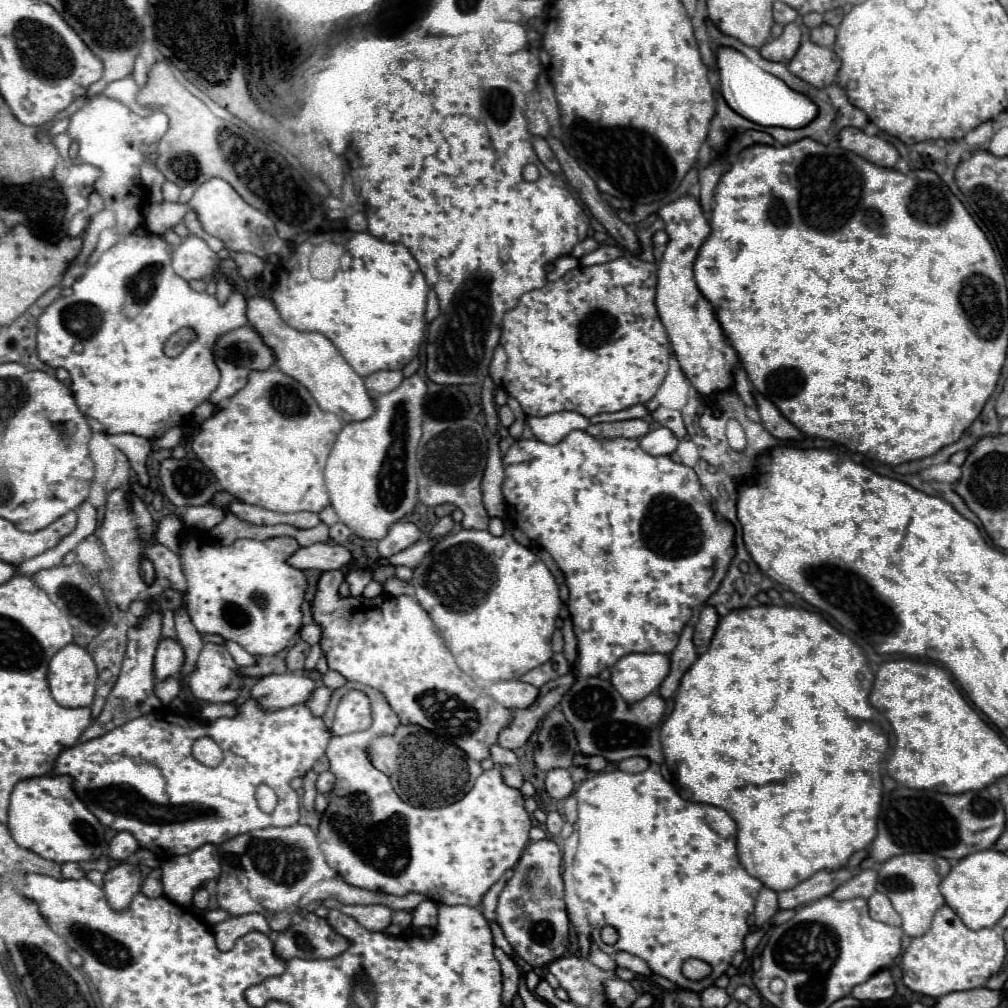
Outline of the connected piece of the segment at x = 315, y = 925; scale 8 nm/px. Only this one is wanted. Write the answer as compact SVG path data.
M309 912L301 922L291 924L285 932L277 934L275 948L277 948L277 954L283 960L291 960L291 958L333 958L333 956L339 956L341 952L345 952L349 948L349 940L345 940L345 936L337 934L333 930L333 926L327 924L327 918L319 918L317 914Z

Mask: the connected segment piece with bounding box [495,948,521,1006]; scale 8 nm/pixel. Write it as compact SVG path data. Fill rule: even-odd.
M495 948L495 956L497 956L497 962L501 964L501 972L503 972L503 1004L511 1006L511 1002L519 990L521 970L501 948Z

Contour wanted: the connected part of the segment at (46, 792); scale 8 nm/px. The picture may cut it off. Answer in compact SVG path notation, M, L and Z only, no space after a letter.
M45 774L21 780L11 792L7 828L21 848L59 864L87 862L103 854L101 844L105 844L105 826L85 808L73 790L73 778L65 774Z

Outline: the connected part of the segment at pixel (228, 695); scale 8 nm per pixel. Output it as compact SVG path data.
M207 642L195 670L189 674L189 690L205 702L233 702L241 690L239 666L223 644Z

